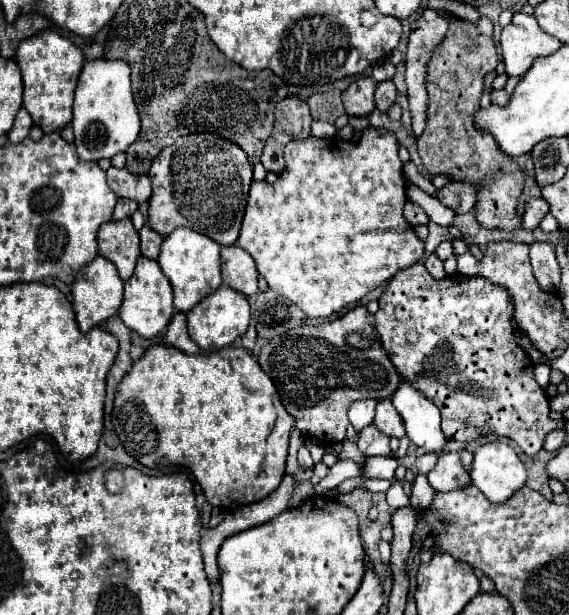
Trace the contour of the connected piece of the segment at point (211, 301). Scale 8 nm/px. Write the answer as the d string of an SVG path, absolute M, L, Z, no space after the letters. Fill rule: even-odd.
M221 286L219 290L207 294L207 298L203 298L203 302L195 304L189 312L187 312L187 328L189 328L189 336L193 342L197 342L203 350L209 348L225 348L233 342L237 342L247 326L249 326L249 302L245 294L239 294L237 290L231 290L227 286Z

